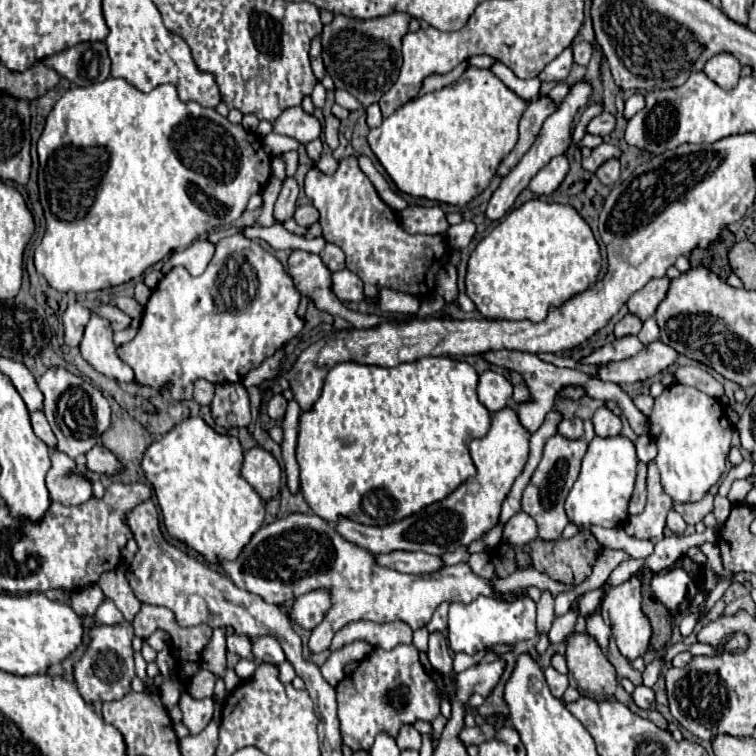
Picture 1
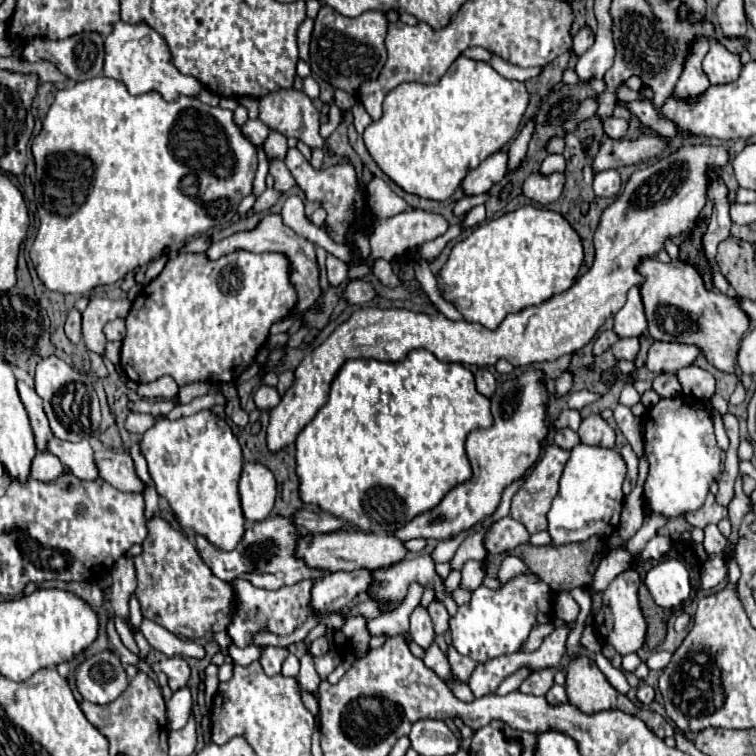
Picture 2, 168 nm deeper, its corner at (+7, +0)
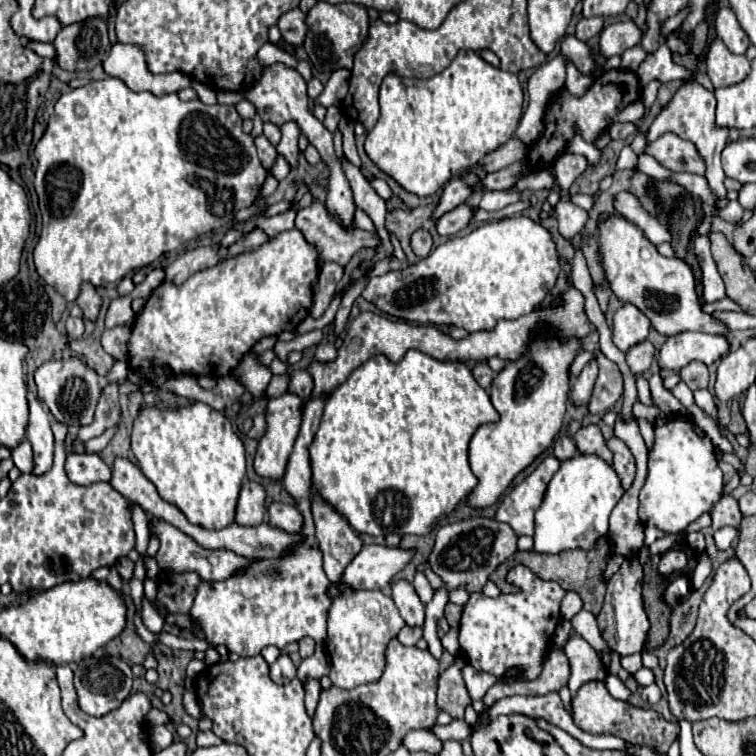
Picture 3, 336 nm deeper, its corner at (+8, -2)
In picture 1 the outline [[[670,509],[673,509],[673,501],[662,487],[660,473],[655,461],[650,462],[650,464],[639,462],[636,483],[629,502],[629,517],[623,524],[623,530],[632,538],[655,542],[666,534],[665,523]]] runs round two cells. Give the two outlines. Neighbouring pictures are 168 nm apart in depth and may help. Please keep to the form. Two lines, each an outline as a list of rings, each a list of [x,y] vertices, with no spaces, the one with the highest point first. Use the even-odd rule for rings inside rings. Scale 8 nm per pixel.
[[[655,461],[647,464],[647,504],[640,515],[628,517],[623,530],[632,538],[639,540],[661,539],[666,534],[667,514],[673,509],[673,501],[664,487]]]
[[[639,462],[633,494],[629,502],[629,517],[640,515],[647,504],[647,464]]]

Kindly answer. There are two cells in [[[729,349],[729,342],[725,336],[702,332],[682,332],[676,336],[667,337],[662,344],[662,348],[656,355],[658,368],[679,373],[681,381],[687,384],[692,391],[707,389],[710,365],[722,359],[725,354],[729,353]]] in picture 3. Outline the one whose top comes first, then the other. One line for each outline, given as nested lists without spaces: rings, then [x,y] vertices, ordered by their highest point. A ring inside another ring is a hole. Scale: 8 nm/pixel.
[[[682,332],[667,337],[662,348],[657,352],[660,370],[679,373],[684,366],[693,361],[703,362],[710,367],[713,362],[729,353],[729,342],[725,336],[702,332]]]
[[[693,361],[679,370],[681,381],[692,391],[707,389],[709,386],[709,367],[703,362]]]

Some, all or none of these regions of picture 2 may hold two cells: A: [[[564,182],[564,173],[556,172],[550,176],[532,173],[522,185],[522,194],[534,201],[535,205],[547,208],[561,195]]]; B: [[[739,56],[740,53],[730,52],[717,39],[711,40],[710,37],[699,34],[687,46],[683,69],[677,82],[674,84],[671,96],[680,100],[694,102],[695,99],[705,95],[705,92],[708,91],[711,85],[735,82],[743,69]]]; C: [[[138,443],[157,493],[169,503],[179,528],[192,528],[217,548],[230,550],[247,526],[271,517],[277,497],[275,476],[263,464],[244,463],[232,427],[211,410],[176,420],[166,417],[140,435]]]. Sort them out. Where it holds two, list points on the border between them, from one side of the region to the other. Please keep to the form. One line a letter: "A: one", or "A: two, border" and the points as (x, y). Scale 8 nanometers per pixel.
A: one
B: two, border (711, 40), (709, 48), (701, 60), (702, 70), (711, 84)
C: two, border (244, 463), (238, 479), (237, 489), (242, 515), (247, 525)

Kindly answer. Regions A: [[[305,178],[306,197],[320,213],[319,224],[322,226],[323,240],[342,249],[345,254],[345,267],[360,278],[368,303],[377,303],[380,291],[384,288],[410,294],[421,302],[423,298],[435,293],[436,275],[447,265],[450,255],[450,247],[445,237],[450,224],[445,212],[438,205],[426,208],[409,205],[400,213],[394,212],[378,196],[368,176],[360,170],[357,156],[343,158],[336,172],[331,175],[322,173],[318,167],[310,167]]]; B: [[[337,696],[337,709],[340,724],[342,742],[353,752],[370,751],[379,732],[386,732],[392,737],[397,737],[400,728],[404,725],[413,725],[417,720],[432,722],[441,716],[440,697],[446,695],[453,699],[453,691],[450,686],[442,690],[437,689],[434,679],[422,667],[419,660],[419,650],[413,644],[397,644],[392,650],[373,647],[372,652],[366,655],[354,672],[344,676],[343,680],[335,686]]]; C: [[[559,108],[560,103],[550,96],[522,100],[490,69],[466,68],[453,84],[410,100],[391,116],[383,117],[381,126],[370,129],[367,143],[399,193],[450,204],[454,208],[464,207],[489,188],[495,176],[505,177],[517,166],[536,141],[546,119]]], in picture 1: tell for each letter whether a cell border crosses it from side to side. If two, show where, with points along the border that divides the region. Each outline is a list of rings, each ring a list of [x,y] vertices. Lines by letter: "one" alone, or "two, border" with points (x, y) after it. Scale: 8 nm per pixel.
A: two, border (397, 213), (396, 217), (399, 223), (408, 232), (442, 233), (444, 235)
B: one
C: two, border (529, 101), (521, 113), (518, 122), (517, 141), (499, 163), (496, 171), (497, 174)

